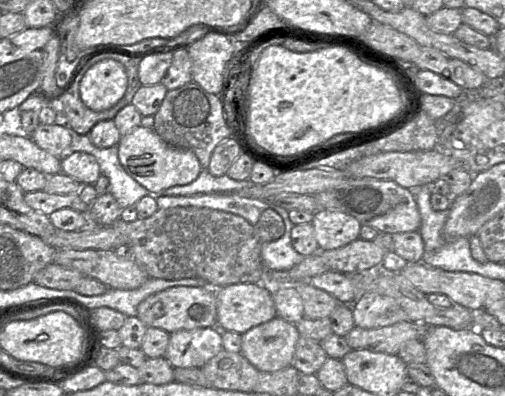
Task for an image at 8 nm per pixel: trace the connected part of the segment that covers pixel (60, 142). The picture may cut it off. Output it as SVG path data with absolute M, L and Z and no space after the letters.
M40 123L29 137L40 148L62 158L70 150L72 130L57 124L45 125Z

